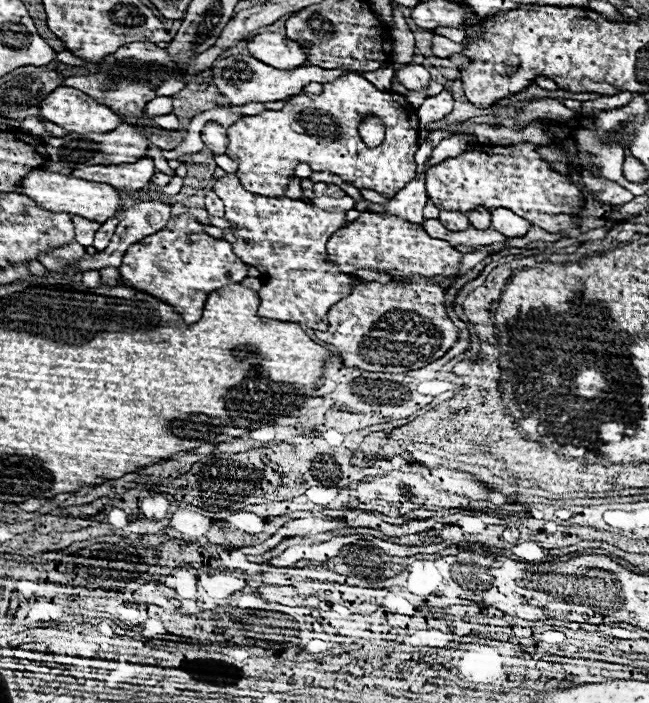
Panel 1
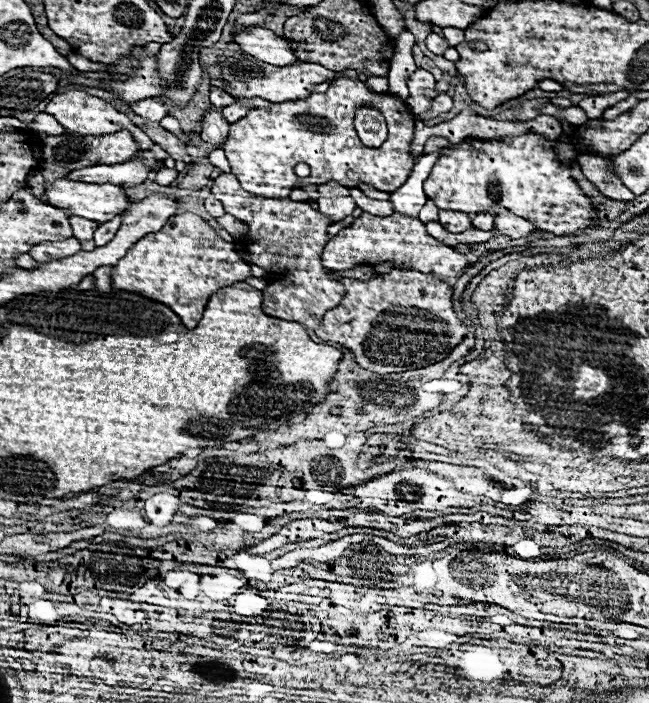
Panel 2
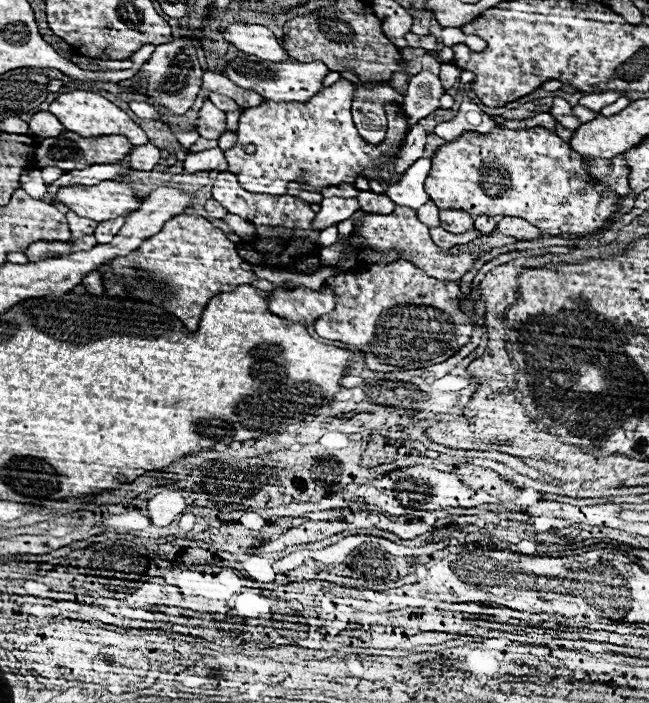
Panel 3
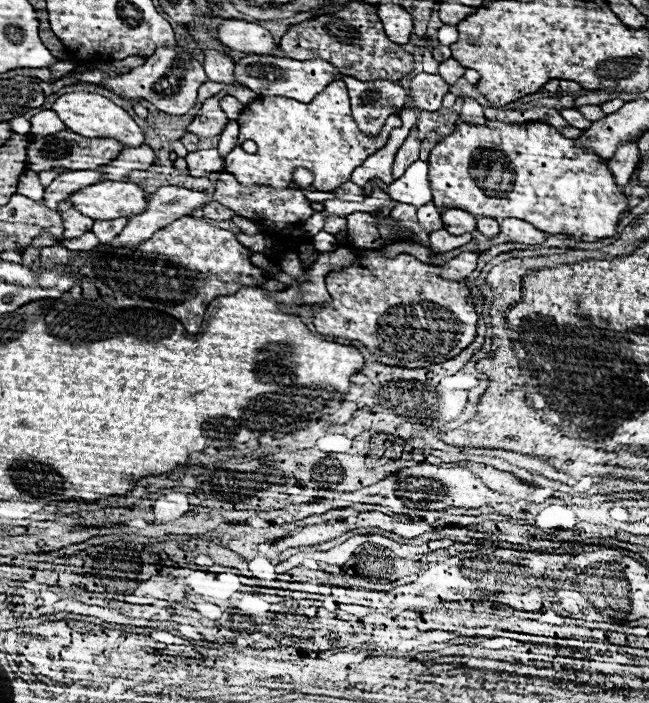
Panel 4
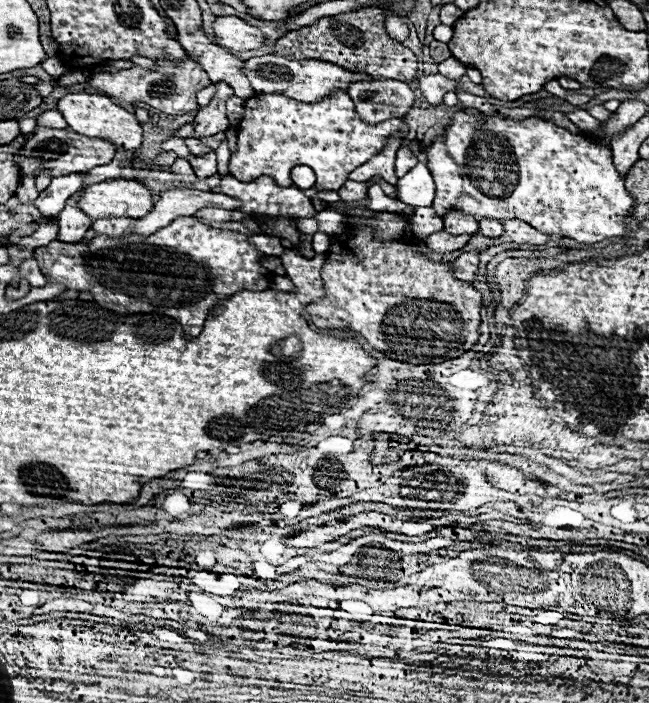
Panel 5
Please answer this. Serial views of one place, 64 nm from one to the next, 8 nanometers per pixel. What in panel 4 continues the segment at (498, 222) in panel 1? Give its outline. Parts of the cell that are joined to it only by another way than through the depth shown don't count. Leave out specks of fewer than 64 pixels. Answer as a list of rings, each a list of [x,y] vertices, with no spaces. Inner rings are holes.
[[[518,218],[500,220],[500,230],[502,234],[510,236],[512,242],[520,244],[542,244],[546,240],[546,234],[542,230],[536,230],[532,224]]]

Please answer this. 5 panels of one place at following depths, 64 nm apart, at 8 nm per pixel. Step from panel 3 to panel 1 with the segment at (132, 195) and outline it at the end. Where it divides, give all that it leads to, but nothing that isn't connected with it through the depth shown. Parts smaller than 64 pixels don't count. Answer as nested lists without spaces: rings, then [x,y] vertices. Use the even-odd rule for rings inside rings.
[[[34,168],[26,178],[20,188],[24,194],[28,194],[38,206],[44,206],[52,212],[68,212],[76,214],[94,222],[106,222],[112,218],[120,208],[120,192],[110,186],[110,184],[98,184],[98,182],[88,182],[72,176],[62,176],[62,174],[46,174],[42,168]]]

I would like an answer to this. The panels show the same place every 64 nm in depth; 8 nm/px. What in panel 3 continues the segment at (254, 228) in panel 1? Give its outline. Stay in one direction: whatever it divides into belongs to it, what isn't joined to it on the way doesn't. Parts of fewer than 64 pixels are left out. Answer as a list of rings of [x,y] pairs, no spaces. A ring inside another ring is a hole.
[[[230,172],[218,174],[212,186],[212,196],[218,198],[218,202],[230,214],[236,214],[256,226],[256,250],[262,254],[268,268],[284,268],[292,260],[318,248],[318,232],[314,232],[310,226],[316,214],[310,208],[310,204],[300,200],[298,196],[290,196],[290,194],[270,196],[270,194],[248,192],[238,184],[236,176]],[[326,284],[322,286],[322,290],[310,290],[306,286],[298,286],[294,290],[276,288],[270,292],[268,300],[268,308],[272,314],[296,320],[304,326],[310,326],[322,314],[332,312],[334,306],[334,290],[330,290]]]

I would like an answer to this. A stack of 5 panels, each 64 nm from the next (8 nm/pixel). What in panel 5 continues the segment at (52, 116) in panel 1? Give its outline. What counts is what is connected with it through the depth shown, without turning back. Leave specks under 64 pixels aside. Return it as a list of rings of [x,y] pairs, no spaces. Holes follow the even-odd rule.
[[[66,94],[64,98],[58,100],[58,110],[62,112],[62,116],[66,118],[68,126],[74,132],[80,132],[84,136],[90,138],[102,138],[108,140],[112,144],[118,144],[126,150],[136,150],[142,144],[142,126],[138,124],[136,116],[132,112],[128,112],[126,108],[114,104],[108,96],[102,94]]]

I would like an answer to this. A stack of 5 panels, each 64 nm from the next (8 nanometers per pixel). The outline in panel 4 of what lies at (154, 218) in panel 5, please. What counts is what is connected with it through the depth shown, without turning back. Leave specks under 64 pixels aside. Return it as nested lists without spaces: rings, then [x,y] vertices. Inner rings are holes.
[[[162,186],[158,188],[154,194],[150,194],[148,198],[148,208],[146,212],[138,214],[138,216],[132,216],[128,220],[128,226],[124,228],[124,234],[120,234],[120,238],[114,238],[110,242],[110,246],[100,246],[100,248],[128,248],[128,246],[136,246],[148,238],[152,238],[152,234],[164,226],[168,226],[168,222],[172,222],[174,218],[182,218],[182,216],[188,216],[192,214],[194,210],[206,206],[208,202],[214,202],[216,198],[206,194],[206,192],[198,192],[198,190],[188,190],[188,188],[180,188],[180,186]]]

